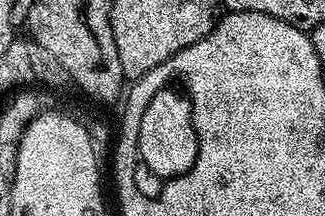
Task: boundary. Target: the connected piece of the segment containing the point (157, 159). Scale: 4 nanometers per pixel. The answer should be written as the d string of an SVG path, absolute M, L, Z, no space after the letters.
M162 89L152 98L140 120L140 135L137 138L139 161L160 180L182 176L195 164L196 154L199 153L190 101L185 95L180 96L171 90Z

